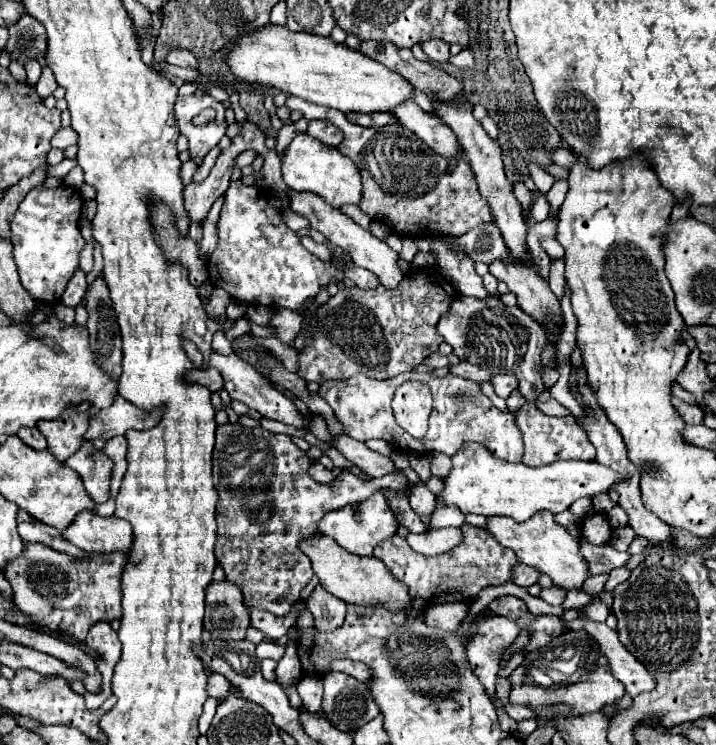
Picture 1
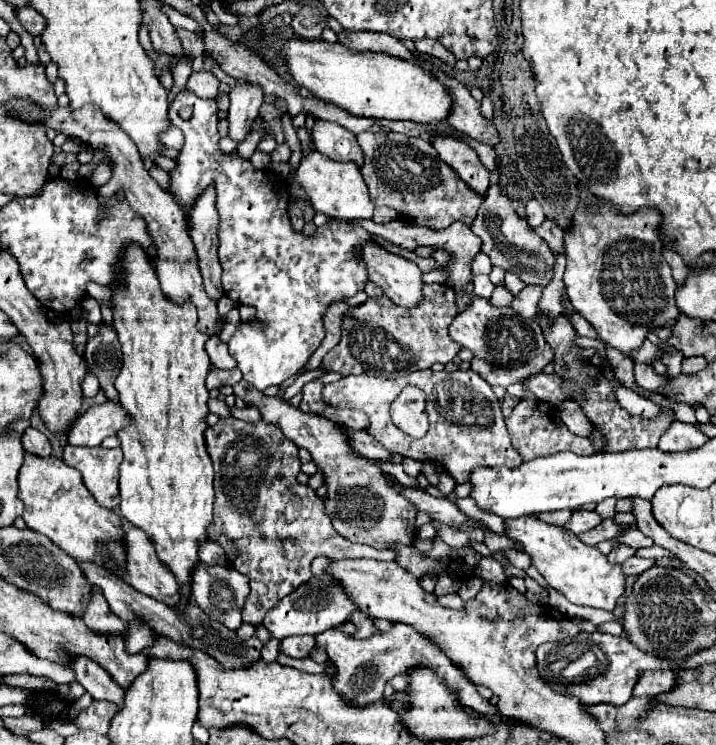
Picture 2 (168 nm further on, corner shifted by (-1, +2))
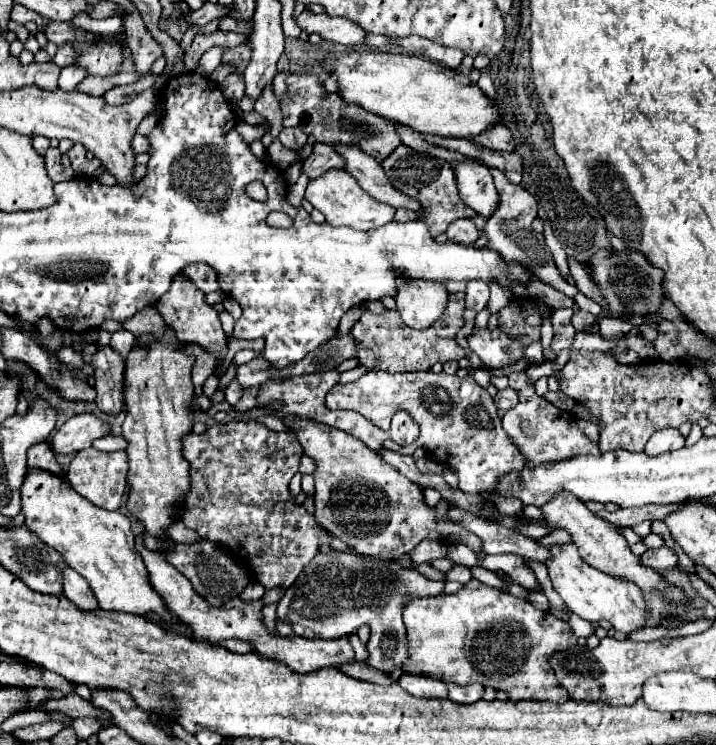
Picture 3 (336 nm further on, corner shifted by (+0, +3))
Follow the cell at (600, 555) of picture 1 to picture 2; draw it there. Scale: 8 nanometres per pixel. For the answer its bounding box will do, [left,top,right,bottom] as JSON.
[636,546,676,558]

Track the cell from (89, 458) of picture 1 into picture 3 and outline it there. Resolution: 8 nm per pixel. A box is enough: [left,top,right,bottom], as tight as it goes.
[67,447,127,511]

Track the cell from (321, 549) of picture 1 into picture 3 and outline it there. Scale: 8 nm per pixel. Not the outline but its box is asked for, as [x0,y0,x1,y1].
[403,579,577,704]

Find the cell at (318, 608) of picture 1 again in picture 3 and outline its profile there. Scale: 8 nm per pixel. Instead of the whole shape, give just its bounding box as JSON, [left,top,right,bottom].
[347,633,367,661]

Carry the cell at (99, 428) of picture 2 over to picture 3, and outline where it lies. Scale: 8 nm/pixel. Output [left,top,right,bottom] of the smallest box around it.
[51,413,111,455]

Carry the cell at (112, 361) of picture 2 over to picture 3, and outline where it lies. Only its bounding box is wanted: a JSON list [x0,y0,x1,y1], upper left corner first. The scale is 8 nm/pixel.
[91,345,125,413]

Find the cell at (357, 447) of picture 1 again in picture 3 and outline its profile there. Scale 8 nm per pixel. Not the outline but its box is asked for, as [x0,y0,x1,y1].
[447,505,549,563]

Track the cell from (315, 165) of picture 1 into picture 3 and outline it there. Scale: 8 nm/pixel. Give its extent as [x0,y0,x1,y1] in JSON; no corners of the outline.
[305,169,395,231]

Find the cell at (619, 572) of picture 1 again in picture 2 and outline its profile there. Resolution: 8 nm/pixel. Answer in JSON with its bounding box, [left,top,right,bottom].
[622,556,656,576]

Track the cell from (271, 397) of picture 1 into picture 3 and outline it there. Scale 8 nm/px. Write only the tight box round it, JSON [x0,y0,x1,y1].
[283,417,481,559]

